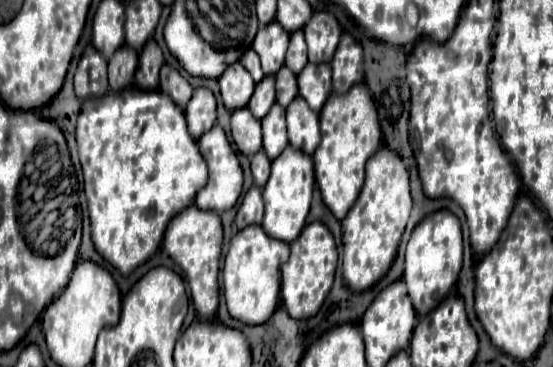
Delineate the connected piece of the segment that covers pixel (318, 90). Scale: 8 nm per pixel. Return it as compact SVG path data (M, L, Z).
M308 62L306 68L298 74L298 88L300 96L308 102L308 106L314 112L320 112L324 100L332 92L332 68L328 64Z

